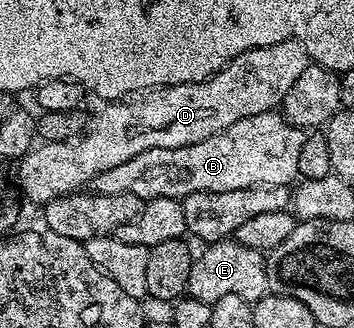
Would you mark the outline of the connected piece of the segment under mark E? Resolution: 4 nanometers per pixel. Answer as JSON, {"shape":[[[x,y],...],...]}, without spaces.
{"shape":[[[233,238],[207,244],[205,249],[195,258],[192,271],[189,272],[187,294],[200,299],[206,304],[214,304],[222,295],[240,295],[251,303],[267,296],[268,275],[266,274],[267,258],[260,250],[241,245]]]}

